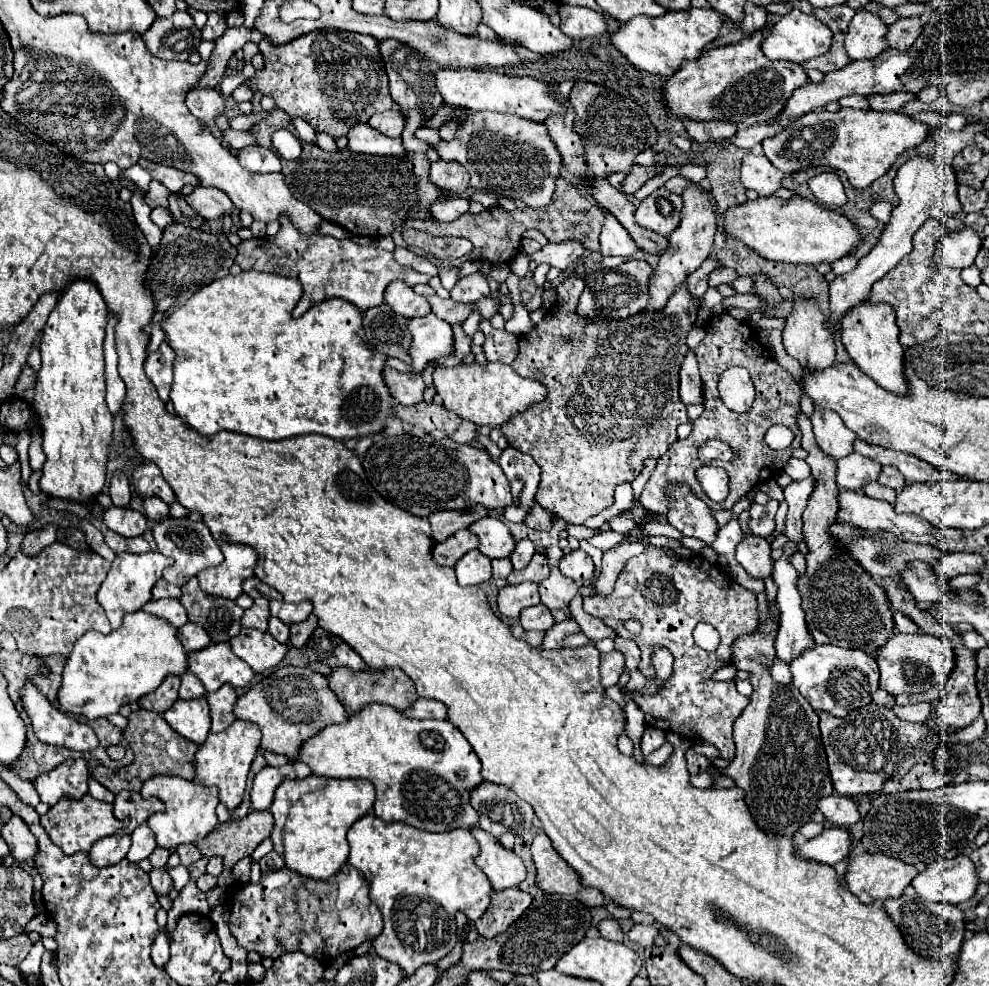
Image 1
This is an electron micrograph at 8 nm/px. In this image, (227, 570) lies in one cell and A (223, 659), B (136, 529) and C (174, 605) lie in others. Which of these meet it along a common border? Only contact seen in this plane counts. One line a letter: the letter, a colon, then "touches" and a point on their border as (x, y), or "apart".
A: apart
B: apart
C: apart

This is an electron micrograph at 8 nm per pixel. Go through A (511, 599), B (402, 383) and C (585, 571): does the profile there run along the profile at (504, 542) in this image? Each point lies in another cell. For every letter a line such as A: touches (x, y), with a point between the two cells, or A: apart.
A: apart
B: apart
C: apart

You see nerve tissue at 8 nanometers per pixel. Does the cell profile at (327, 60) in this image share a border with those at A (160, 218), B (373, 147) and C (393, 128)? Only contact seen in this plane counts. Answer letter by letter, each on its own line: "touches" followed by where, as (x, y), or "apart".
A: apart
B: touches (356, 125)
C: touches (380, 112)

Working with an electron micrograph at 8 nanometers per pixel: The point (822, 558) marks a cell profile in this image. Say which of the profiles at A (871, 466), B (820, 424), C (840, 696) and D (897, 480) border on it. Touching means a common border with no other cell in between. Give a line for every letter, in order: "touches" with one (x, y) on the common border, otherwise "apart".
A: touches (835, 476)
B: touches (817, 442)
C: touches (847, 648)
D: apart

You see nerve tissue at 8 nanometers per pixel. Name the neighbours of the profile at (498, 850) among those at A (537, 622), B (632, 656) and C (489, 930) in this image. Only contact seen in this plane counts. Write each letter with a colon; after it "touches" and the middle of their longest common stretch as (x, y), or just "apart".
A: apart
B: apart
C: touches (505, 888)

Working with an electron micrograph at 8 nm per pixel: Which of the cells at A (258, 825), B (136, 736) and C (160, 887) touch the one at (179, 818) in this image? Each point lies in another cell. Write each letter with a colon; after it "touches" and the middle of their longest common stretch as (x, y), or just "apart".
A: touches (208, 834)
B: touches (166, 775)
C: apart

